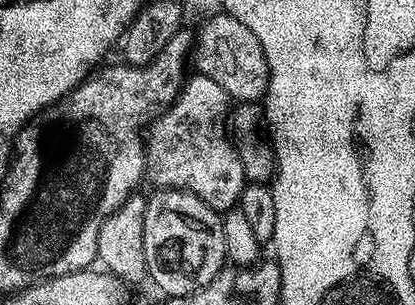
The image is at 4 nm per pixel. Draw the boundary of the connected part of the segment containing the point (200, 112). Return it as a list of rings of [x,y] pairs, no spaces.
[[[200,73],[193,75],[182,84],[177,98],[150,124],[146,132],[145,175],[158,188],[191,191],[217,212],[224,213],[232,210],[240,202],[242,189],[247,182],[242,163],[227,132],[231,101],[226,91],[215,81]]]

